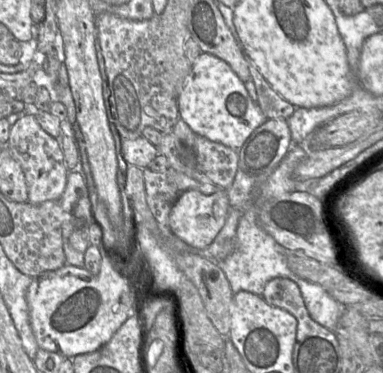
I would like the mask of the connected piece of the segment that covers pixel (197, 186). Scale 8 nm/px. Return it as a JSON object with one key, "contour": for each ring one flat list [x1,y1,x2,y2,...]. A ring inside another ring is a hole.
{"contour":[[147,168,143,172,147,204,160,229,162,239,172,234,169,215,173,204,182,193,195,190,211,195,226,189,209,182,197,181,173,168,169,168,165,173]]}

